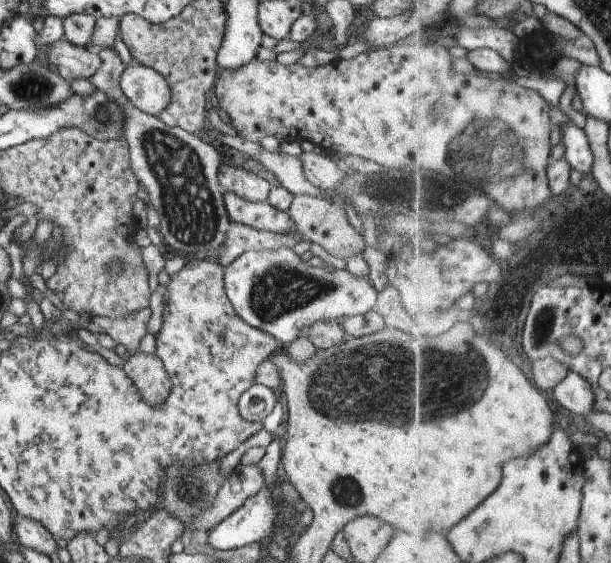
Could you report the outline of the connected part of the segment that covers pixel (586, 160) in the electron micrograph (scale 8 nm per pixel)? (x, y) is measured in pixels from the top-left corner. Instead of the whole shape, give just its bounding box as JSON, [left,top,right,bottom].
[561,122,595,175]

